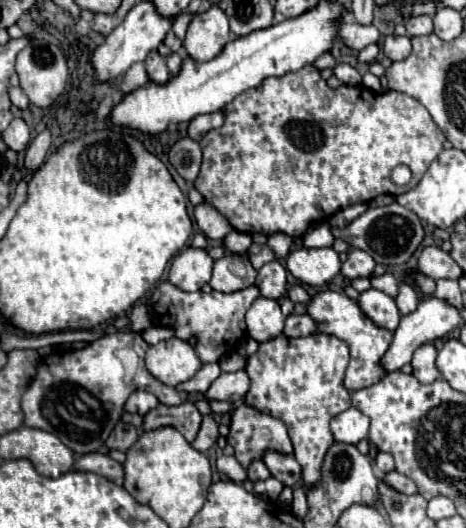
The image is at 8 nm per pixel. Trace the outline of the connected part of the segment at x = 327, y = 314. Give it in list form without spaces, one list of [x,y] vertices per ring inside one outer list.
[[[319,291],[309,301],[307,315],[317,323],[317,331],[319,333],[329,333],[329,335],[335,335],[335,337],[339,337],[339,339],[349,343],[349,347],[351,347],[351,361],[349,361],[349,367],[347,367],[347,373],[345,373],[345,381],[343,381],[347,391],[357,391],[357,389],[369,387],[375,381],[381,381],[385,377],[385,371],[379,367],[379,359],[383,357],[387,347],[391,345],[393,333],[389,329],[383,329],[383,327],[375,325],[361,311],[357,301],[353,301],[345,293]]]

